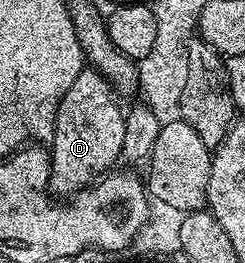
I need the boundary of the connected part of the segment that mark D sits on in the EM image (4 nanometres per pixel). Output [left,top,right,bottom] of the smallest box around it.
[48,67,126,195]

